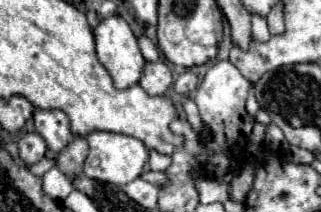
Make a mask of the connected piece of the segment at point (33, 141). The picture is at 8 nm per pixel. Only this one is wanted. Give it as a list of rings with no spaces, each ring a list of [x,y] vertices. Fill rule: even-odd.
[[[26,133],[26,135],[22,135],[20,141],[18,141],[18,153],[20,153],[20,159],[22,159],[26,165],[34,165],[34,163],[38,163],[40,159],[44,159],[46,143],[44,143],[44,139],[40,139],[40,135],[36,135],[36,133]]]

